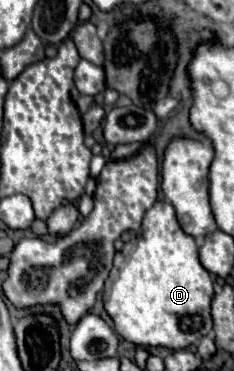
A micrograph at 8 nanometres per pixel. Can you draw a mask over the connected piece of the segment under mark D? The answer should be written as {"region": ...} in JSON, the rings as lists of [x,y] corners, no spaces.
{"region":[[[157,202],[145,212],[139,236],[129,260],[103,290],[103,308],[115,324],[115,332],[139,346],[179,350],[197,344],[213,328],[209,312],[213,280],[199,262],[195,240],[179,228],[169,202]]]}

